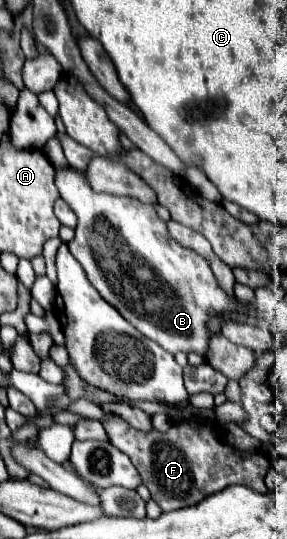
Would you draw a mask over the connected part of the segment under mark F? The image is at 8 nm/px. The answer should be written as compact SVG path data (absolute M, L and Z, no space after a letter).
M108 414L102 418L102 426L110 442L130 456L132 464L142 476L144 486L150 490L152 500L164 512L194 506L202 498L226 488L228 484L242 484L258 492L266 492L266 458L270 456L260 452L240 456L240 452L222 438L222 432L216 424L202 420L196 422L198 426L192 426L190 422L174 422L168 432L158 432L156 428L152 428L150 432L140 432L118 414Z

